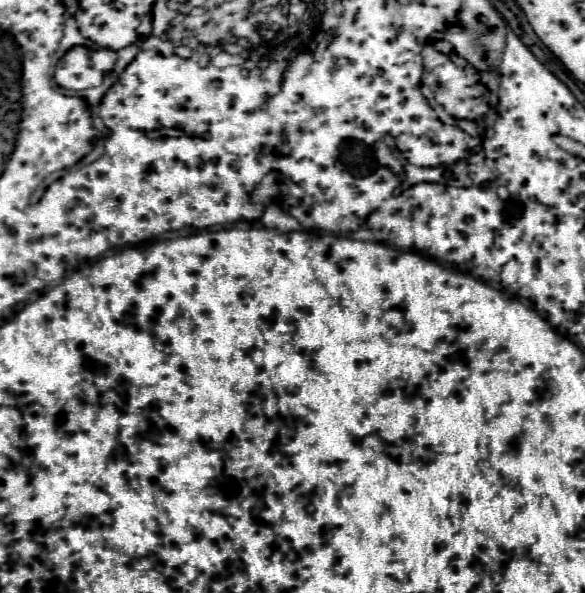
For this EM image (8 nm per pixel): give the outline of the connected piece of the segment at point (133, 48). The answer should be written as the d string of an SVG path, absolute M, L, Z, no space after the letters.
M133 44L127 46L117 52L118 60L114 68L114 73L119 76L123 71L124 68L136 57L140 48Z

